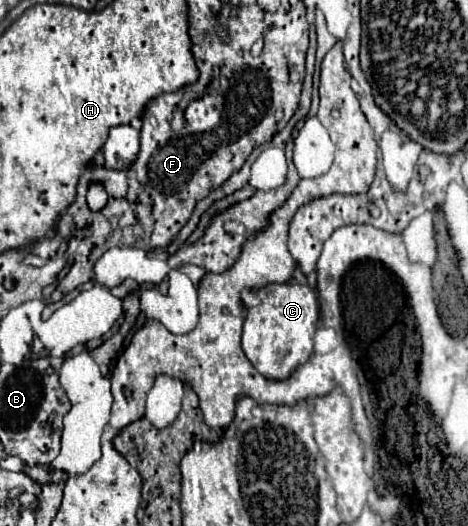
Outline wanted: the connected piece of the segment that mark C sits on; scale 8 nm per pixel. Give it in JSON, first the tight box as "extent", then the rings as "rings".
{"extent":[243,281,319,381],"rings":[[[295,281],[267,285],[257,291],[259,305],[247,311],[243,325],[243,351],[251,365],[271,381],[285,381],[313,353],[313,337],[319,321],[319,303],[311,287]]]}

